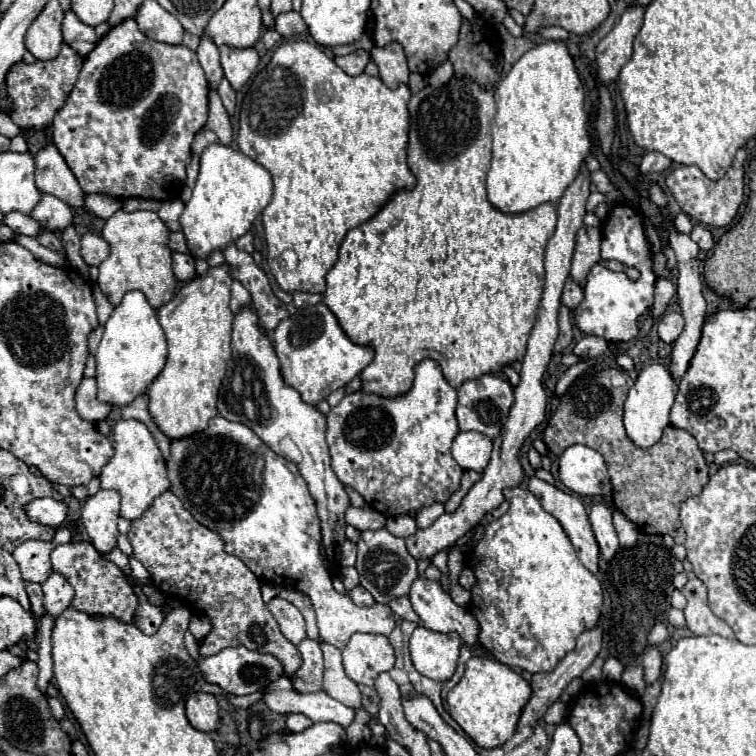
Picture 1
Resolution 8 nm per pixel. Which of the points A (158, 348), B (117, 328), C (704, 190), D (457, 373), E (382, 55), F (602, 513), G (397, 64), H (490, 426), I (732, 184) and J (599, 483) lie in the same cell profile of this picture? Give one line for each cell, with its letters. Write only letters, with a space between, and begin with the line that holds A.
A B
C I
D
E G
F
H
J

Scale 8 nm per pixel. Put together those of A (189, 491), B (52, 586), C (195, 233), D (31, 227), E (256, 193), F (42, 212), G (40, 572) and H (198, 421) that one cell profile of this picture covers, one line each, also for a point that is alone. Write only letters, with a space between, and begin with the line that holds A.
A
B
C E
D
F
G
H

